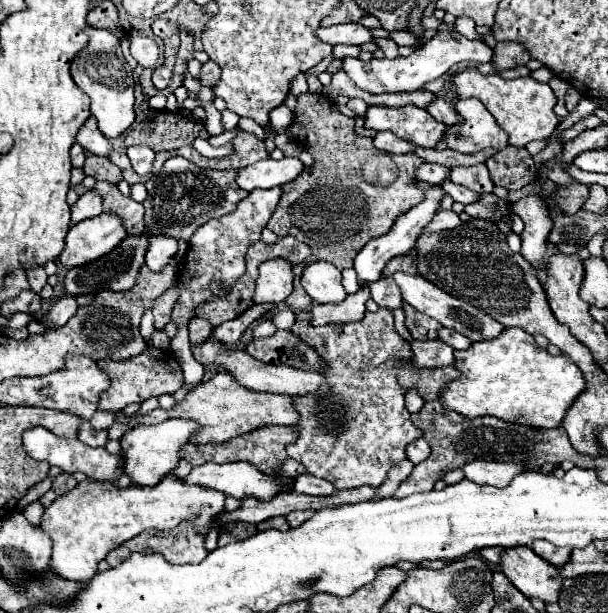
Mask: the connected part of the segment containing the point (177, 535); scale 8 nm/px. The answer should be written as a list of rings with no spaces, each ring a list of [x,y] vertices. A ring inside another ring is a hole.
[[[185,520],[179,524],[179,528],[161,532],[161,530],[147,530],[141,532],[141,536],[135,536],[115,550],[107,554],[107,564],[115,566],[121,560],[125,560],[133,552],[163,552],[167,560],[173,560],[173,564],[199,564],[209,552],[205,548],[205,534],[195,530],[195,524]]]

